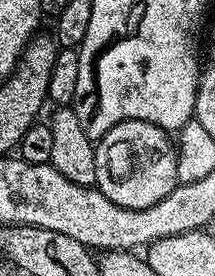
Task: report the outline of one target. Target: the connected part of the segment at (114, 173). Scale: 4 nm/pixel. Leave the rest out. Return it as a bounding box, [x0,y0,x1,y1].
[95,121,176,209]

